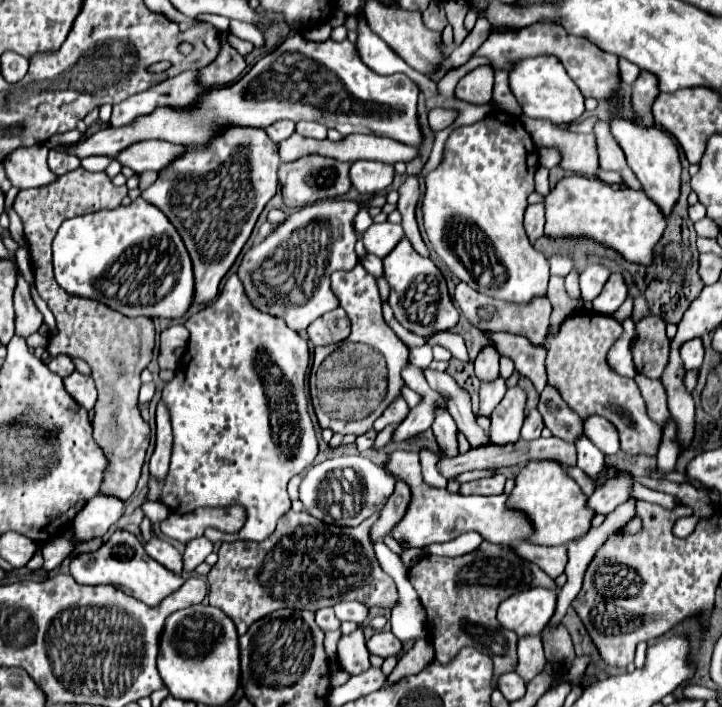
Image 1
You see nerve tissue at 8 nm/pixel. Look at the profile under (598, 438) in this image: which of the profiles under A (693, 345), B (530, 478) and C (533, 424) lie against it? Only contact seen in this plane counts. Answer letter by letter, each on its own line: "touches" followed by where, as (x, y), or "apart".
A: apart
B: apart
C: apart

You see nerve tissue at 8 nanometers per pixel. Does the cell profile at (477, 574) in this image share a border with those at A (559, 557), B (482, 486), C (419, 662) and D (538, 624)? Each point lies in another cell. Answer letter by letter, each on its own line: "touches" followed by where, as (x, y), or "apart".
A: touches (531, 562)
B: apart
C: touches (432, 647)
D: touches (529, 589)

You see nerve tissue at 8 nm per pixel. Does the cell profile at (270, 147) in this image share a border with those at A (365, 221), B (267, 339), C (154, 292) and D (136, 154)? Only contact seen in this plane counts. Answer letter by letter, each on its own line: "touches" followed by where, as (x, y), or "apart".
A: apart
B: touches (210, 302)
C: touches (182, 241)
D: touches (183, 154)

